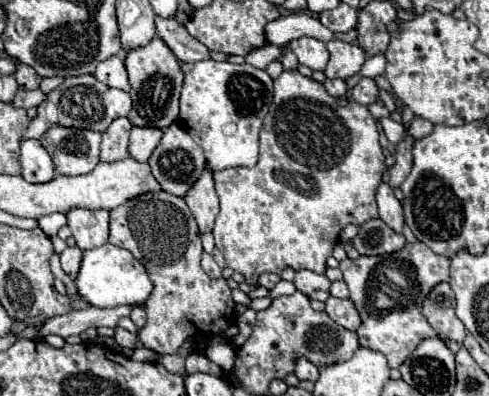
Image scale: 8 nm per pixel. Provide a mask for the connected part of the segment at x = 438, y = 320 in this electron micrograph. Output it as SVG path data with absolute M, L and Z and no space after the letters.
M439 283L423 303L423 315L433 329L449 337L451 341L463 343L467 331L465 325L455 317L455 295L449 283Z

